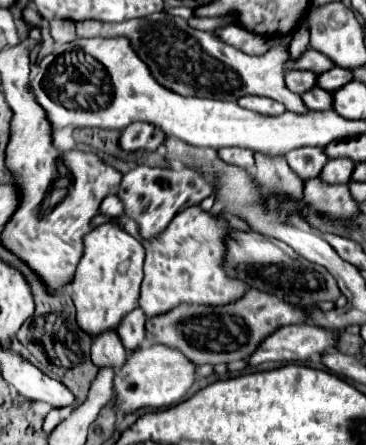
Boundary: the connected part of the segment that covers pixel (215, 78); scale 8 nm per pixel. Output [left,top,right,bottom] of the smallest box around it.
[129,16,309,112]

